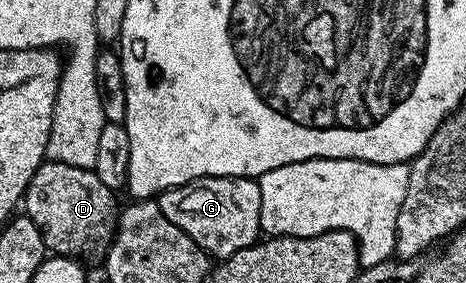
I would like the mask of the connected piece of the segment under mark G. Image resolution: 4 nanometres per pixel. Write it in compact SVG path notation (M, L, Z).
M255 178L195 179L181 187L163 191L158 197L158 202L162 213L166 213L166 221L178 225L178 229L182 229L182 233L186 233L190 241L194 241L217 260L229 259L234 253L254 245L261 238L262 193Z

